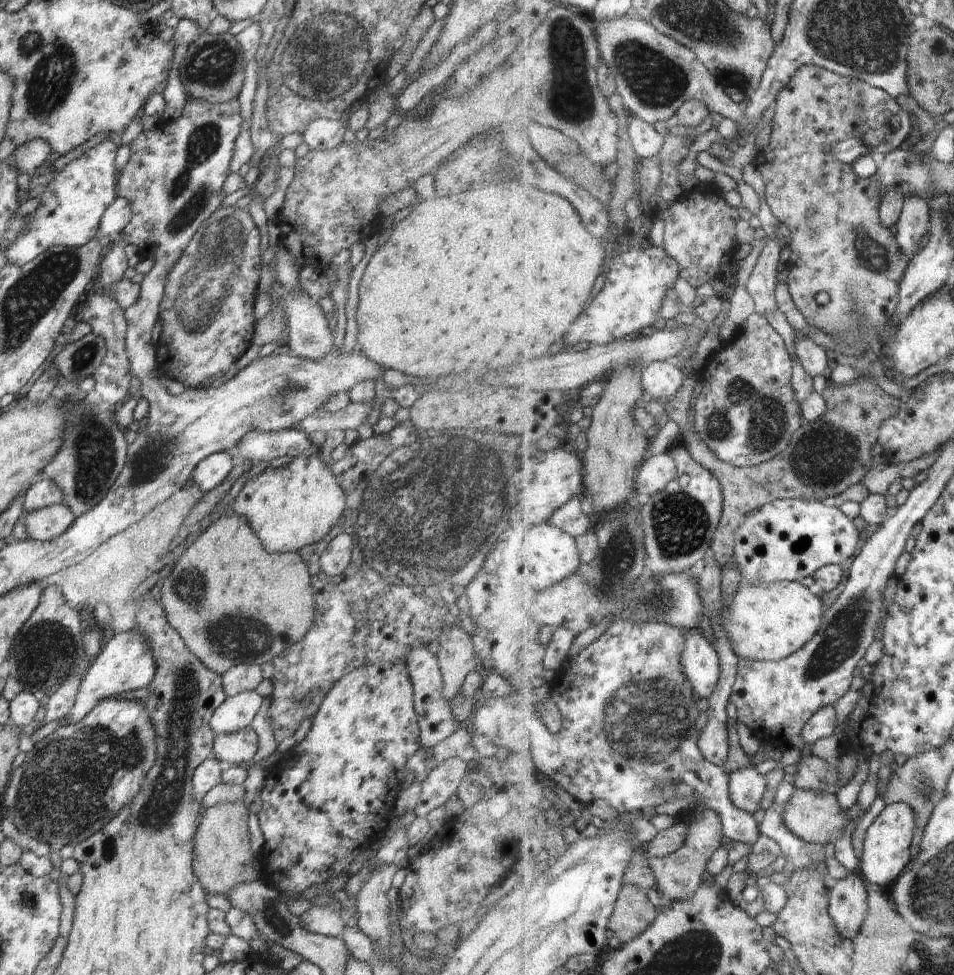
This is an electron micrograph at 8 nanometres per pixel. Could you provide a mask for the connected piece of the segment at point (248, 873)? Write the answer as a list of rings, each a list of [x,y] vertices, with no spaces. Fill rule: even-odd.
[[[226,802],[202,810],[200,826],[194,837],[192,866],[206,894],[228,898],[234,886],[259,879],[259,874],[254,870],[254,860],[257,858],[250,848],[247,824],[249,811],[246,802]]]

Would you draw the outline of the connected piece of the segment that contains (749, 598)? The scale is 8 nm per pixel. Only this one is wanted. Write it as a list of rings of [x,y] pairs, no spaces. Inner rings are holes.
[[[744,581],[736,598],[734,598],[734,602],[726,604],[722,600],[722,604],[724,604],[724,610],[722,610],[724,628],[730,634],[734,650],[738,656],[750,660],[780,661],[790,658],[796,652],[801,651],[820,632],[822,622],[825,620],[824,604],[822,604],[821,597],[812,594],[812,590],[801,584],[800,581]]]

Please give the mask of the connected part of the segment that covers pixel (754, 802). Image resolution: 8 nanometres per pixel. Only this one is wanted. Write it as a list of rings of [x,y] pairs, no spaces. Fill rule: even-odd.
[[[756,765],[740,769],[731,774],[731,790],[734,804],[750,814],[756,815],[766,796],[768,780],[756,770]]]

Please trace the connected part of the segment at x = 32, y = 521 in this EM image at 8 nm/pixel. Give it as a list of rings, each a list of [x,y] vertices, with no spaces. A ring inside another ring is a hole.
[[[63,503],[40,510],[24,510],[22,520],[27,526],[28,539],[37,541],[54,540],[66,528],[72,526],[76,516]]]

